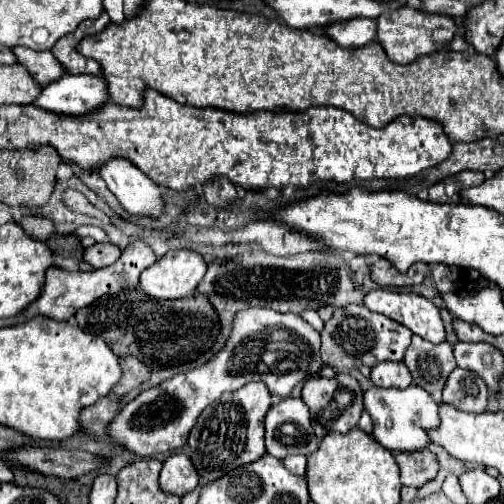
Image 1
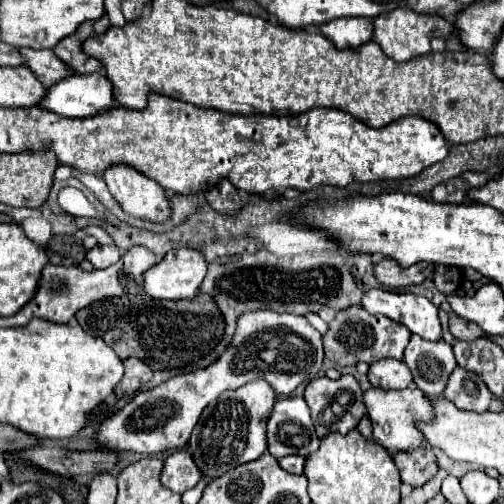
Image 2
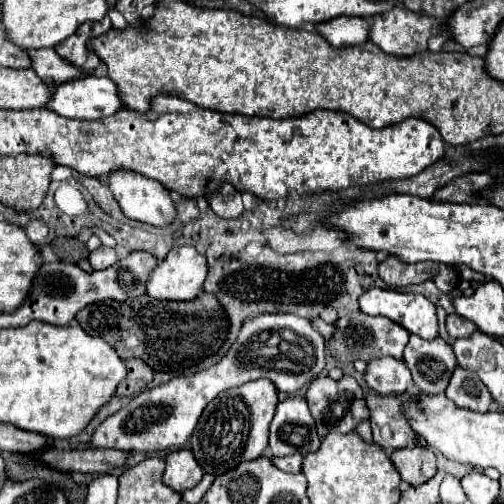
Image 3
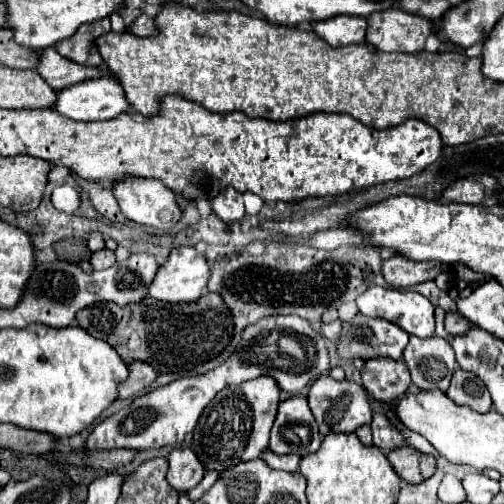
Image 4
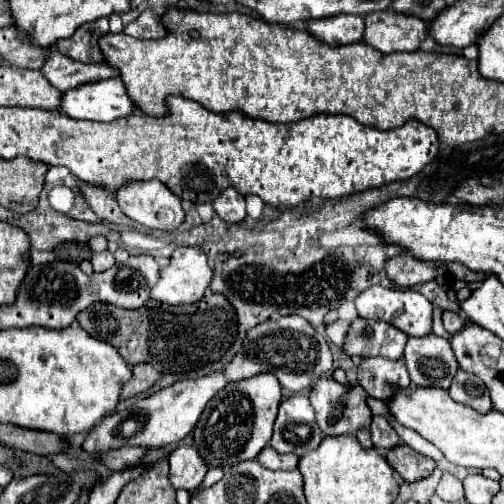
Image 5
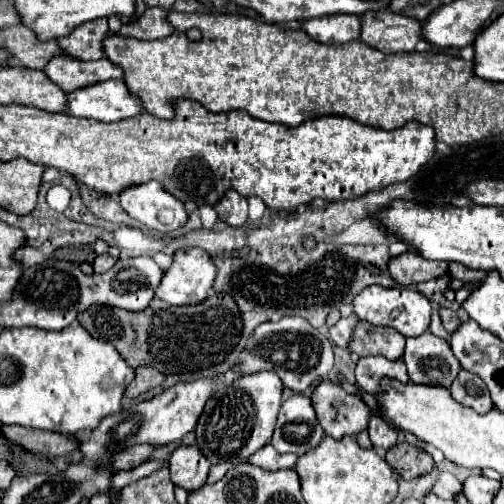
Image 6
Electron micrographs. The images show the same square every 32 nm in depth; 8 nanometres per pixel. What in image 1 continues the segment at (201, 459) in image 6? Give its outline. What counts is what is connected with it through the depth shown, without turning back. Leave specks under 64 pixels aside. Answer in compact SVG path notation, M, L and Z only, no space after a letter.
M172 454L166 458L160 472L160 486L166 488L166 492L182 496L184 492L194 490L198 486L198 480L200 476L186 454Z

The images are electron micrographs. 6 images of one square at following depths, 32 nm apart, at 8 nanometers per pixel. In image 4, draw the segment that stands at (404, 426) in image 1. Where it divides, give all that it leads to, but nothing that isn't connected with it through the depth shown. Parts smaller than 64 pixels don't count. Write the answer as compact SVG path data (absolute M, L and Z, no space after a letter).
M374 414L372 416L372 440L374 440L374 446L384 450L384 452L390 452L398 446L406 446L406 440L404 436L392 426L392 422L384 416L384 414Z

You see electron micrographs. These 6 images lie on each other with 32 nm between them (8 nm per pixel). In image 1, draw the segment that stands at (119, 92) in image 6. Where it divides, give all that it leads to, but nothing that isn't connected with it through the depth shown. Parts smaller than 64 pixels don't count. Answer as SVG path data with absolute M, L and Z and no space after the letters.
M64 74L60 80L44 86L36 106L64 116L86 116L108 102L108 82L102 76Z

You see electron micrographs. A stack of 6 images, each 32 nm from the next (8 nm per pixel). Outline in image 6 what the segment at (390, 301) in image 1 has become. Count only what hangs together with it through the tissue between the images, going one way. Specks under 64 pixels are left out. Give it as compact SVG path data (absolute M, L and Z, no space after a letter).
M372 284L372 286L366 286L364 290L360 290L352 300L352 308L360 320L366 320L376 326L394 328L404 336L420 336L422 332L426 332L428 324L430 324L430 310L432 310L428 298L416 290L384 288L378 284Z

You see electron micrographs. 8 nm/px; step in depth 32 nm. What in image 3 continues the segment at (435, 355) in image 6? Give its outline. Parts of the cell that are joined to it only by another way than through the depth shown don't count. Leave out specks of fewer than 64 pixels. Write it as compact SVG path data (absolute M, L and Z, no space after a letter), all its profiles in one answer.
M410 336L404 350L404 362L412 372L414 384L420 392L444 392L448 380L456 368L456 358L452 346L442 338L422 340L420 336Z

